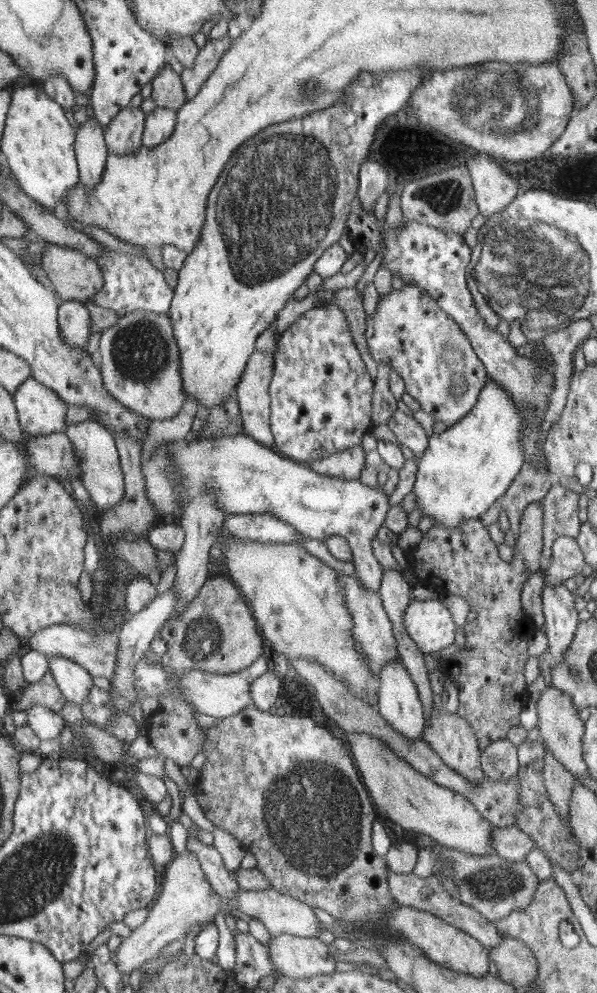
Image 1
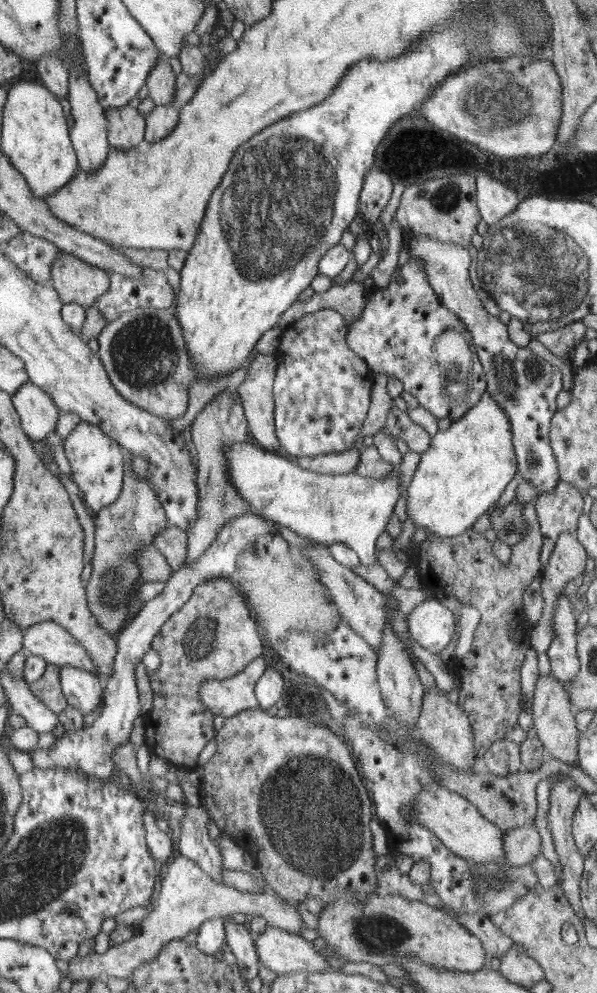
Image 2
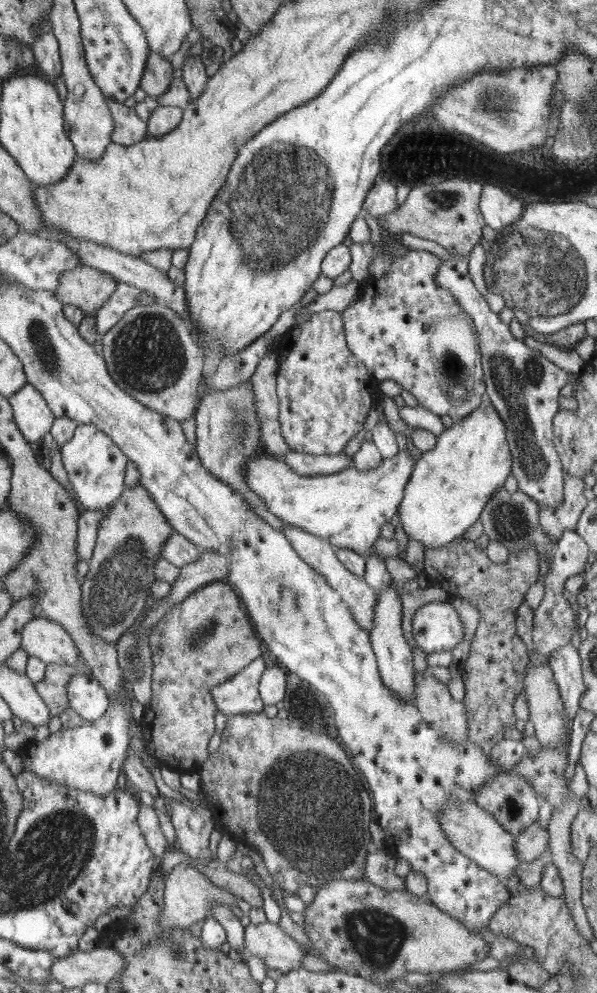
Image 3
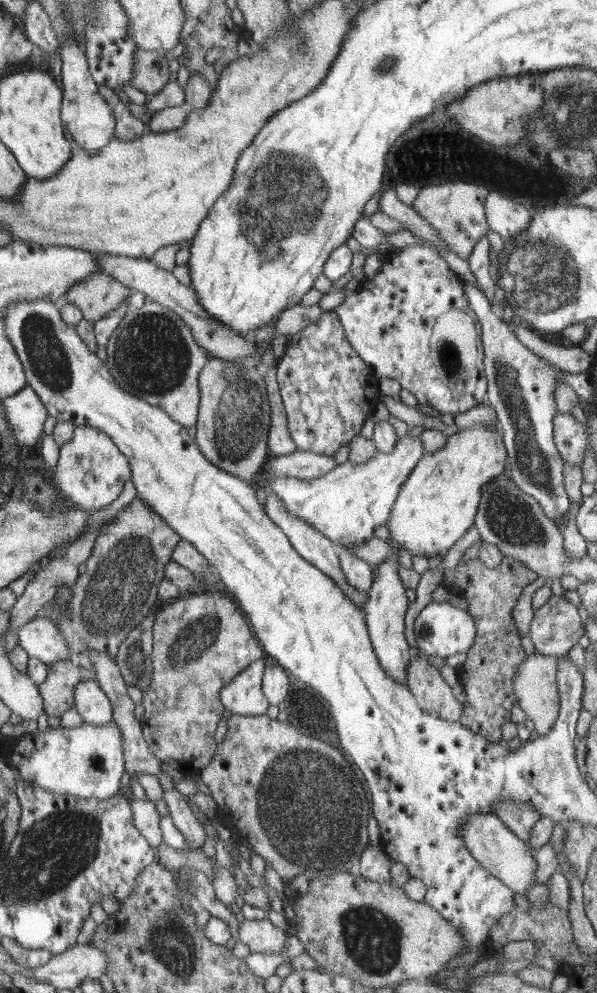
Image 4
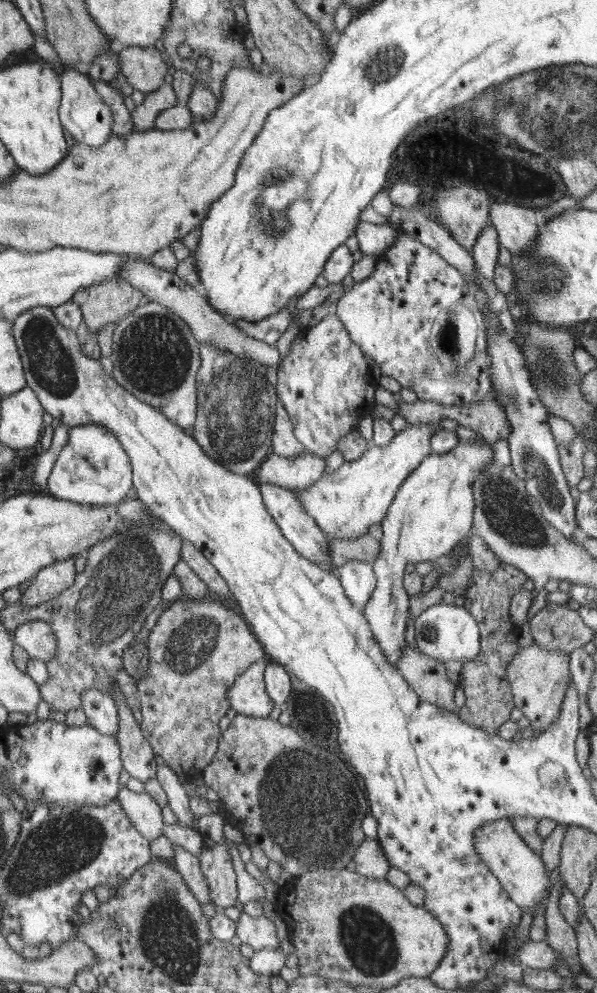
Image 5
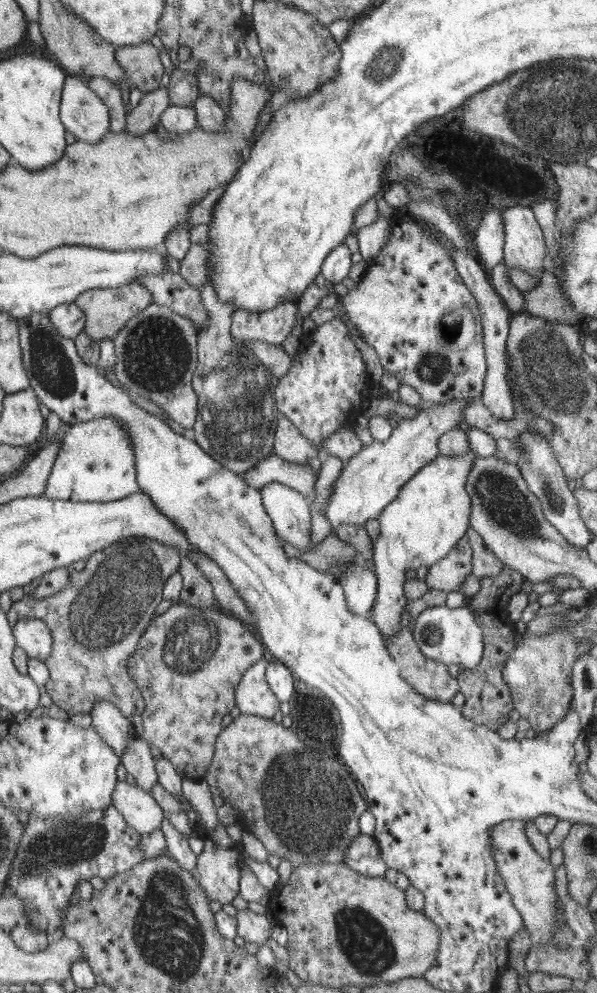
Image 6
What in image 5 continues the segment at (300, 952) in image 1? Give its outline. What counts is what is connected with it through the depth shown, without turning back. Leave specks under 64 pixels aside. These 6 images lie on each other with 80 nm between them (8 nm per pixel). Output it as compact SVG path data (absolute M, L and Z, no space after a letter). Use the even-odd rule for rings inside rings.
M242 911L237 922L236 935L243 944L252 946L255 952L280 946L274 921L264 914L252 917Z

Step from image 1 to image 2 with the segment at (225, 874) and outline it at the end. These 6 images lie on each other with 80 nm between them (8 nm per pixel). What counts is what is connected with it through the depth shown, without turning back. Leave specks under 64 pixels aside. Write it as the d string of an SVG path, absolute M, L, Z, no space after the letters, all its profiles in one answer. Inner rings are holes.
M185 806L186 816L178 821L180 837L176 853L196 862L216 884L222 884L223 856L218 846L208 836L208 822L211 820L201 807Z

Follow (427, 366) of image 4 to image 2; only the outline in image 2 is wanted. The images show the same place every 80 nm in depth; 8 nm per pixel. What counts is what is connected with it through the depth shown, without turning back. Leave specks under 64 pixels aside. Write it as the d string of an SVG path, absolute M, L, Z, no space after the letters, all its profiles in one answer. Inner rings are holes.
M409 260L393 274L386 288L375 286L369 291L369 301L366 302L360 318L354 324L348 324L348 345L373 369L375 375L383 372L388 377L395 376L400 380L403 390L414 396L430 417L455 421L476 407L488 390L488 381L484 366L474 348L473 337L466 325L462 324L462 320L450 311L450 308L438 300L437 292L430 288L422 264L418 260Z

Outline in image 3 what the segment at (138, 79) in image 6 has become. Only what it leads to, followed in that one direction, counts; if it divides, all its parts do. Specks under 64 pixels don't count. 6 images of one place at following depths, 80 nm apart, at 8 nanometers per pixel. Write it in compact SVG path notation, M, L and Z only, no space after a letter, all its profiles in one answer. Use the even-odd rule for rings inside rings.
M150 51L149 62L146 64L140 87L148 96L162 96L172 82L172 66L161 54Z

